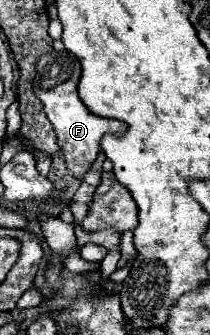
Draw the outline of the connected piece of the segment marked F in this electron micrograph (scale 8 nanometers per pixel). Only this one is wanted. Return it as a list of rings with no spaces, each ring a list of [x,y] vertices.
[[[50,51],[42,55],[36,63],[36,79],[34,79],[34,93],[42,101],[44,111],[56,131],[58,145],[62,149],[62,155],[66,159],[68,171],[80,179],[96,161],[96,155],[100,153],[100,139],[104,133],[112,135],[124,135],[126,125],[116,119],[104,119],[98,115],[92,115],[86,105],[78,97],[78,81],[80,81],[80,63],[72,53],[68,51]]]

